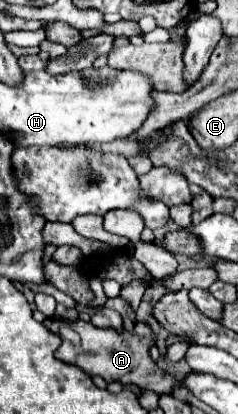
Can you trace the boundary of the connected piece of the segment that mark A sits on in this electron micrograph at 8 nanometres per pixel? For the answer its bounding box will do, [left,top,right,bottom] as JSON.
[55,321,177,393]

